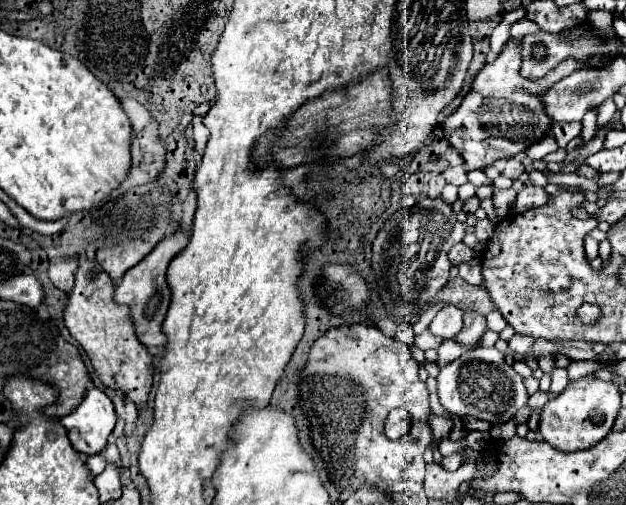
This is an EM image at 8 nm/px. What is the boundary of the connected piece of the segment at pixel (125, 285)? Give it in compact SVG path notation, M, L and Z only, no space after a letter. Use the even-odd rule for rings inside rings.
M179 230L179 232L171 234L169 238L159 242L159 246L155 246L153 252L147 254L137 266L127 270L123 280L115 288L115 302L129 306L129 310L131 310L129 314L131 314L131 322L135 326L135 334L143 346L165 346L167 344L167 336L161 332L161 324L165 320L169 300L171 300L171 292L167 286L165 274L167 274L169 262L187 246L187 242L189 242L187 232Z

